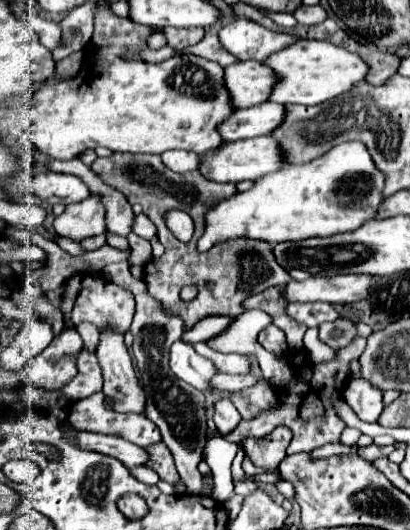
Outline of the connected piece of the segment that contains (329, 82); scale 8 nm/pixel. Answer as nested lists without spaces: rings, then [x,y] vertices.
[[[299,39],[295,41],[295,45],[287,45],[287,49],[281,49],[279,53],[273,53],[273,57],[267,57],[263,65],[273,69],[275,73],[275,85],[271,89],[269,101],[283,105],[287,103],[319,105],[349,91],[367,75],[367,63],[361,61],[359,55],[319,39]]]

